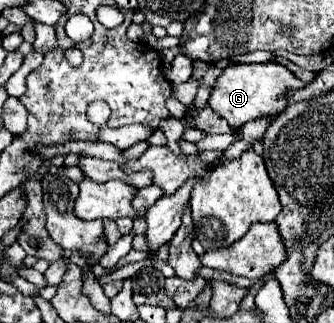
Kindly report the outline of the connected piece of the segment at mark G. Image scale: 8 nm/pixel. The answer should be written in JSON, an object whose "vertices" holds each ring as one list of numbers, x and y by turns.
{"vertices":[[277,62,267,64,235,64,223,70,223,76,217,78,209,106,223,116,233,130,239,130,243,124,257,118,275,118,279,112,287,108,287,92,303,88,305,82,299,80,291,70]]}

